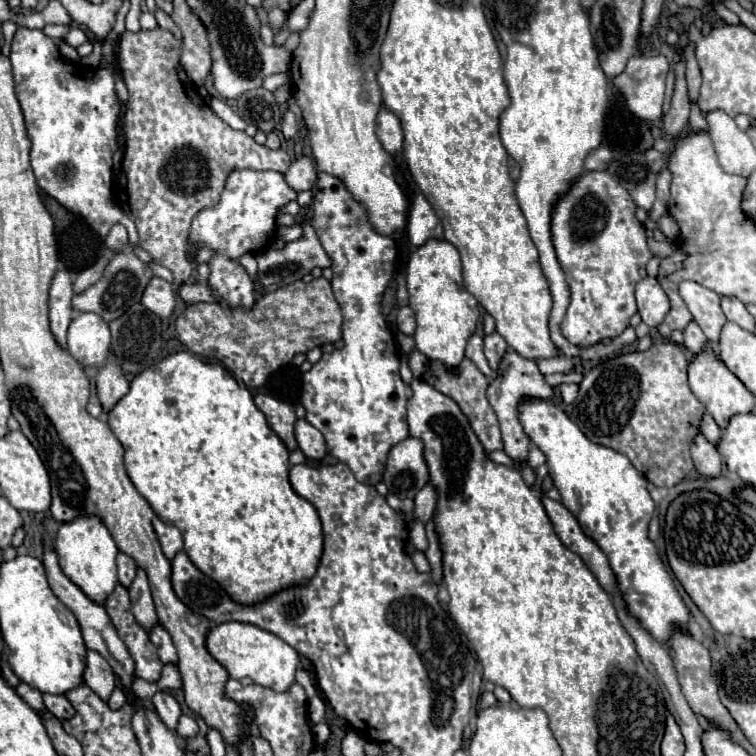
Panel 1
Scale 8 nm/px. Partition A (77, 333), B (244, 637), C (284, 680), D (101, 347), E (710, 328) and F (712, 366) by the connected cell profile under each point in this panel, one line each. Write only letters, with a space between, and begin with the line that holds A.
A D
B C
E
F

